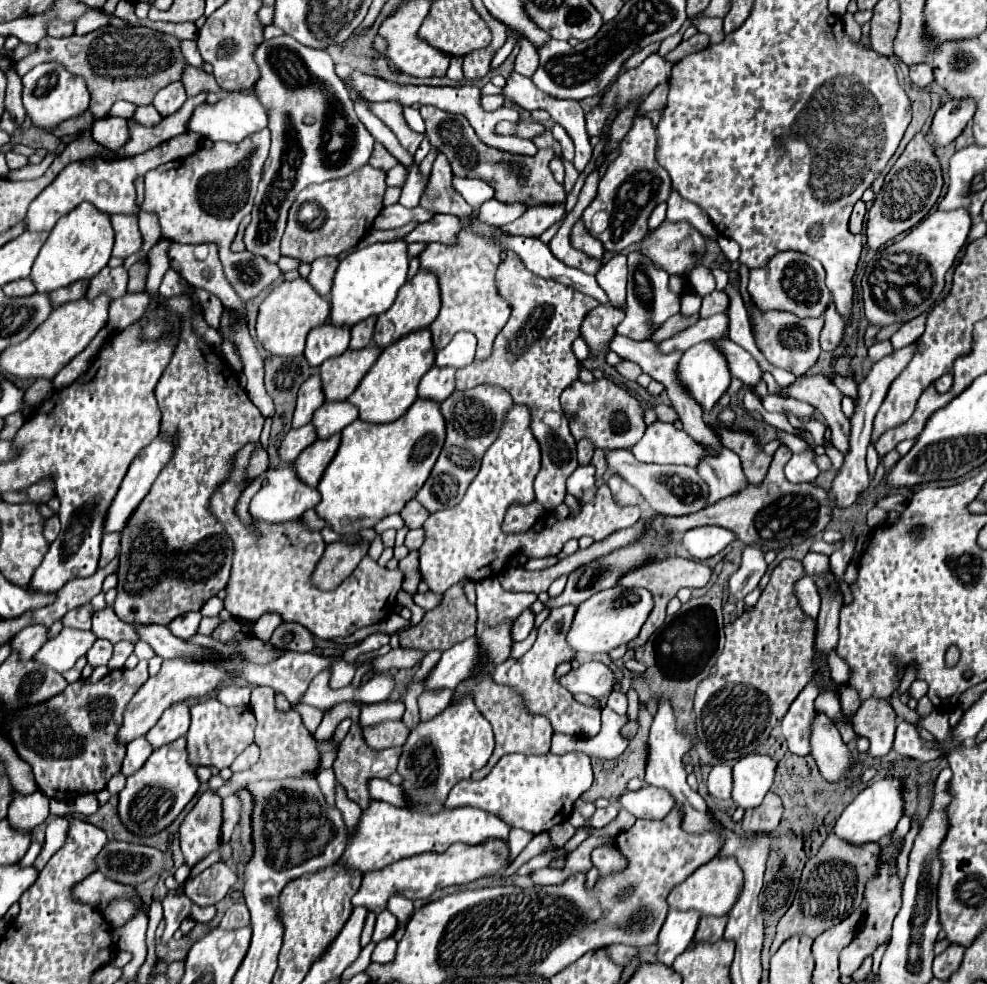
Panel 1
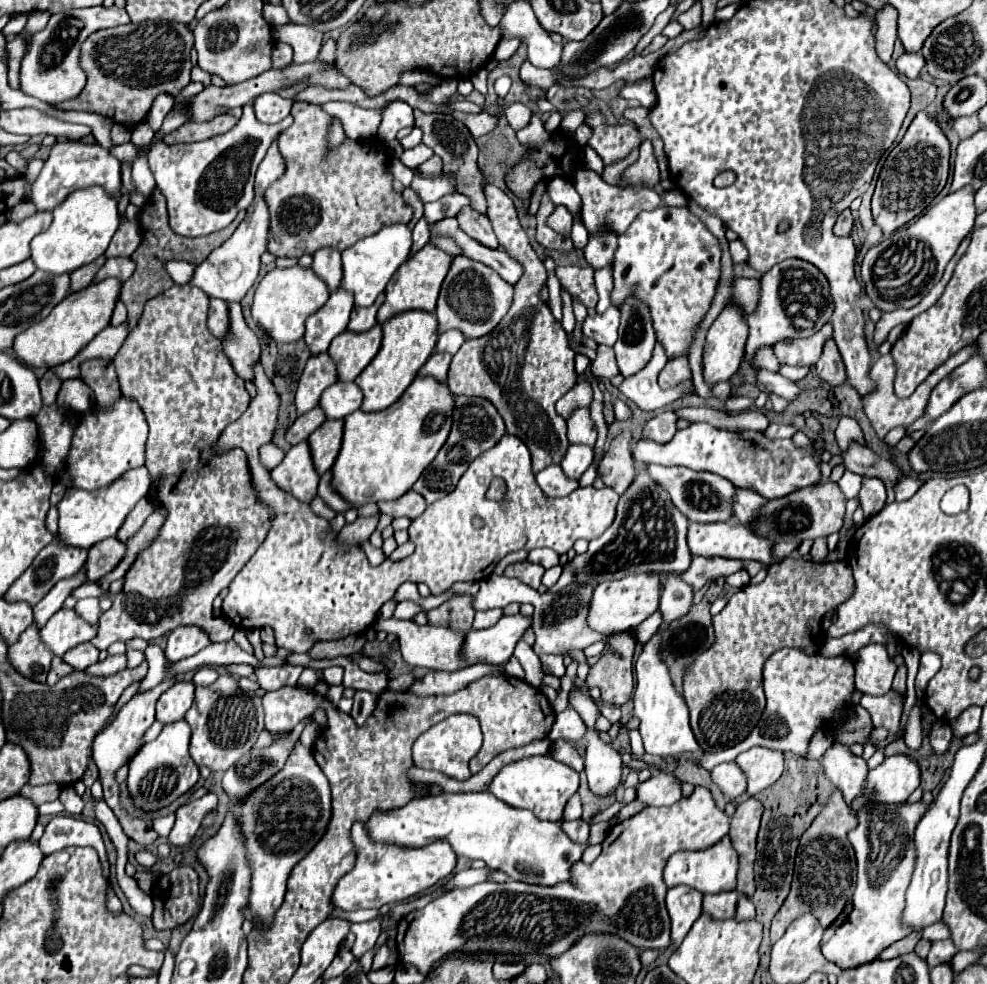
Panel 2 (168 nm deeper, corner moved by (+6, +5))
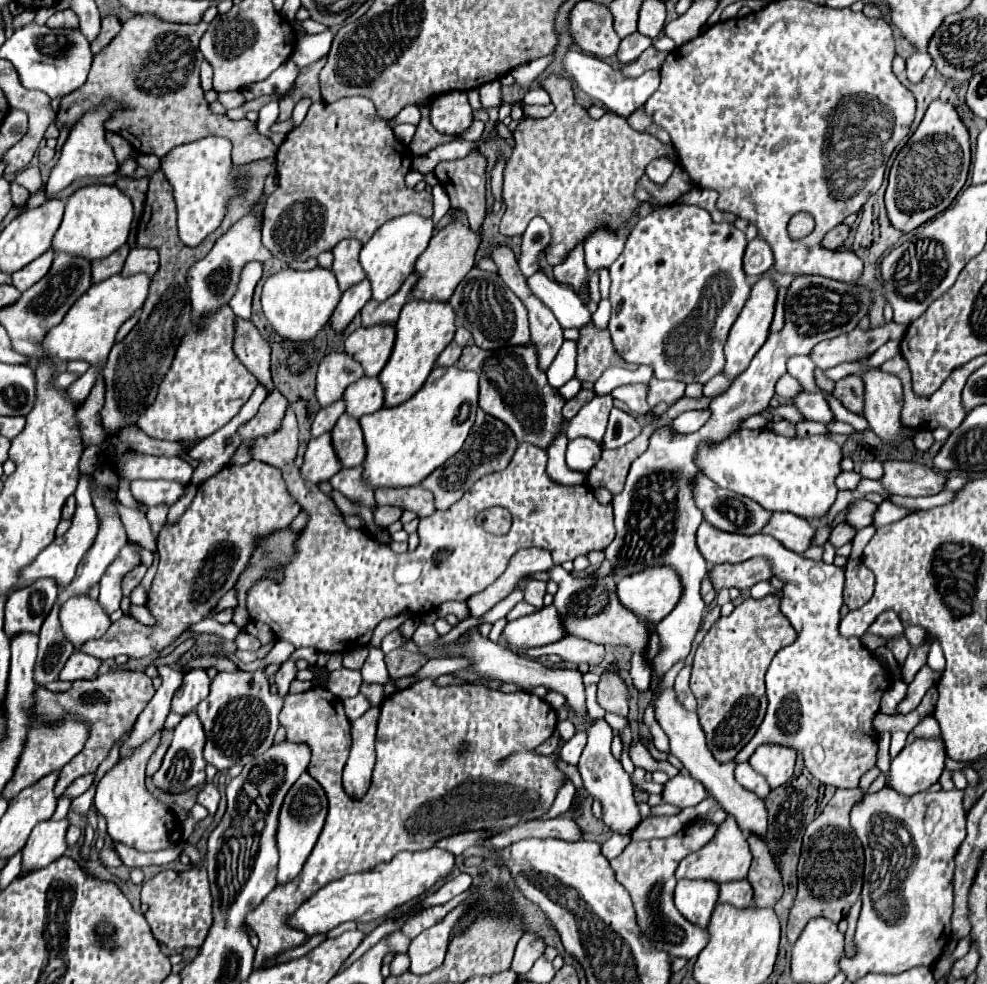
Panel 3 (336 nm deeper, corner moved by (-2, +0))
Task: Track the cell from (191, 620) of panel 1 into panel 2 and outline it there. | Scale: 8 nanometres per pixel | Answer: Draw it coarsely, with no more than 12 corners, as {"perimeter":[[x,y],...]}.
{"perimeter":[[201,629],[169,633],[167,663],[173,665],[209,645]]}

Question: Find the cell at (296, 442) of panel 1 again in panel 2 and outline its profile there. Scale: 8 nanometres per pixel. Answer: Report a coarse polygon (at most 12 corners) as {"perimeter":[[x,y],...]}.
{"perimeter":[[315,407],[297,417],[287,429],[291,445],[305,441],[321,423],[325,413]]}

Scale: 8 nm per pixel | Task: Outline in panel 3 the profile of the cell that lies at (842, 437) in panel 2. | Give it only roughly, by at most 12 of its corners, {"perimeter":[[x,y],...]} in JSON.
{"perimeter":[[867,460],[859,472],[867,472],[867,478],[877,480],[881,474],[881,462]]}

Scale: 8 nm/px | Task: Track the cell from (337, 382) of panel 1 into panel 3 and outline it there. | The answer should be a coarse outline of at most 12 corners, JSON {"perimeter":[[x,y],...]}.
{"perimeter":[[357,328],[345,352],[375,378],[389,360],[395,328]]}

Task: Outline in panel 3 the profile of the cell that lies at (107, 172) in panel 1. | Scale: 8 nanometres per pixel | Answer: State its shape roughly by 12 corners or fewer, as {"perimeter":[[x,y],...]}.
{"perimeter":[[115,102],[85,114],[69,132],[47,194],[77,178],[117,172],[103,122]]}

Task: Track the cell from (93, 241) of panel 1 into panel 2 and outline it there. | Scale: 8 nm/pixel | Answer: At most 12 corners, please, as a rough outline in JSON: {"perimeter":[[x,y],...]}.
{"perimeter":[[77,189],[31,241],[41,271],[71,273],[103,255],[115,197]]}

